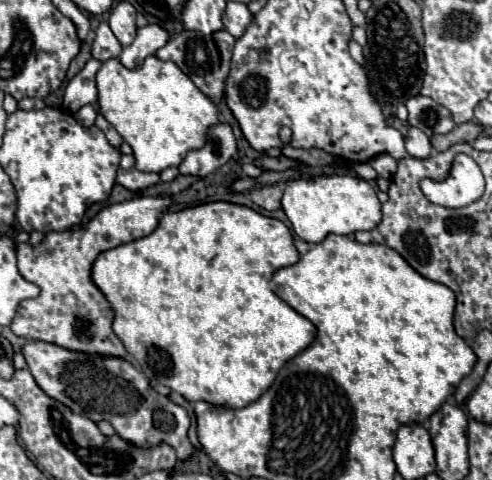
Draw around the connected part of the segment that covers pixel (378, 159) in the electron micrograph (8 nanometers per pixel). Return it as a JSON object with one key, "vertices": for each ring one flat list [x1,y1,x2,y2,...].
{"vertices":[[379,154,379,156,375,156,375,158,371,160,371,166,377,170,379,176,391,180,393,174,395,174,395,170,397,170,397,160,391,158,389,154]]}

